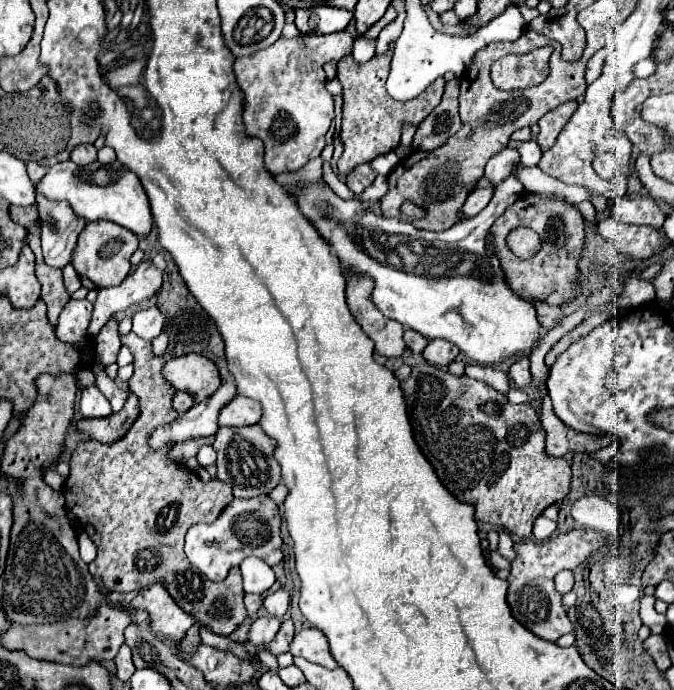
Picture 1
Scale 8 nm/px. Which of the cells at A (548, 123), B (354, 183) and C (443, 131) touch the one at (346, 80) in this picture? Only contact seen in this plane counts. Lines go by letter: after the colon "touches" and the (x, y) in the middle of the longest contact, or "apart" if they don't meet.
A: apart
B: touches (355, 166)
C: touches (438, 103)

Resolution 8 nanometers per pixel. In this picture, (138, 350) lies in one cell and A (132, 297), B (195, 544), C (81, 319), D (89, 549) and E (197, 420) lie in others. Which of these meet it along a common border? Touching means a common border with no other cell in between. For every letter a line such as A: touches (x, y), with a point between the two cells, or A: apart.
A: apart
B: touches (191, 562)
C: apart
D: touches (91, 541)
E: touches (155, 430)

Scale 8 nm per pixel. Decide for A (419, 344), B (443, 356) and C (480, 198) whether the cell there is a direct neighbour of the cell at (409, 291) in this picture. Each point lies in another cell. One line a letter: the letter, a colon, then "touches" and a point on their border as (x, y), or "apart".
A: touches (417, 333)
B: touches (447, 341)
C: touches (485, 206)

